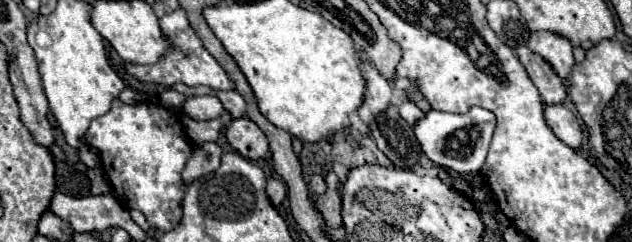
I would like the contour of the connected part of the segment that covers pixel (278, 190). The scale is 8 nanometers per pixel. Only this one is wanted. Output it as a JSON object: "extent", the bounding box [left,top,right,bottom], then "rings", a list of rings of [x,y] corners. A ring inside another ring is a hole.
{"extent":[267,178,287,206],"rings":[[[277,178],[267,180],[267,198],[269,198],[269,202],[271,202],[273,206],[279,206],[279,204],[283,202],[285,194],[287,194],[285,182],[281,182],[281,180],[277,180]]]}

